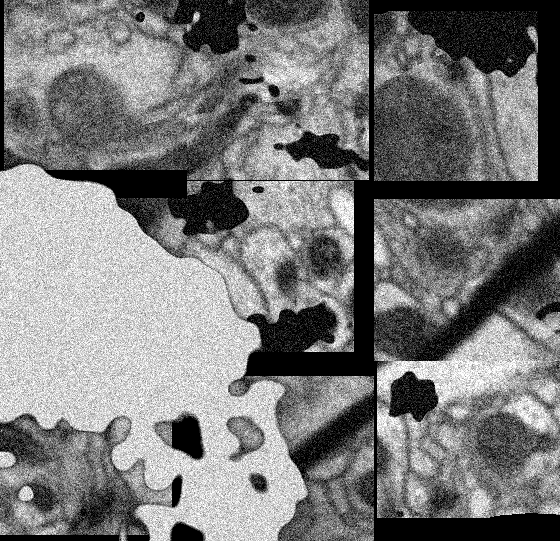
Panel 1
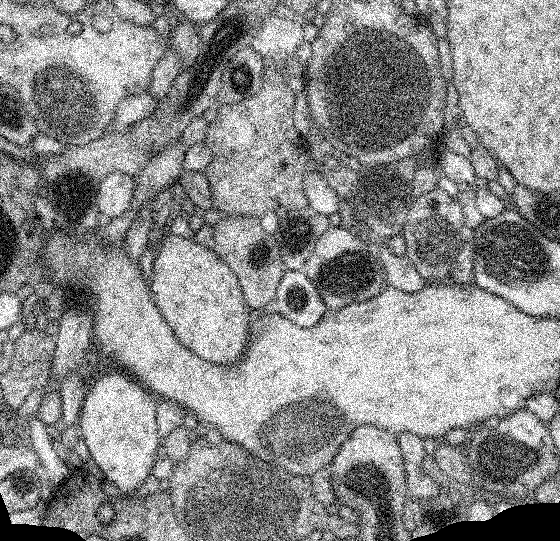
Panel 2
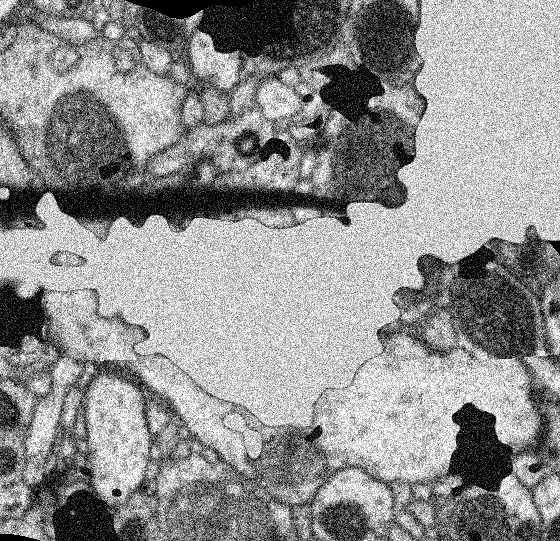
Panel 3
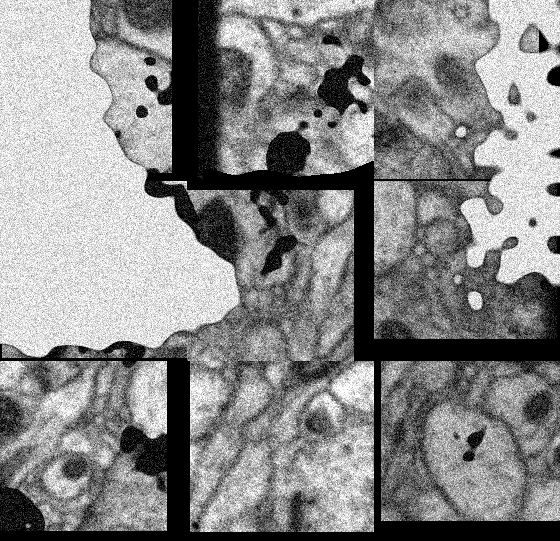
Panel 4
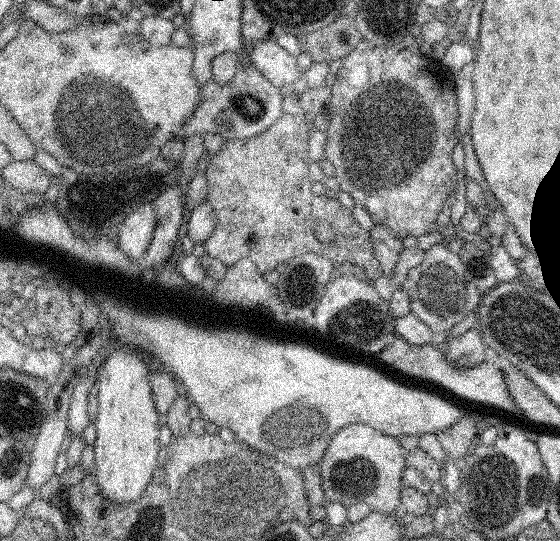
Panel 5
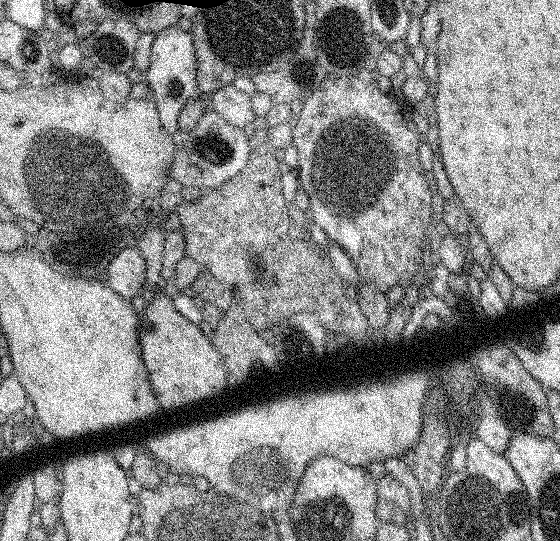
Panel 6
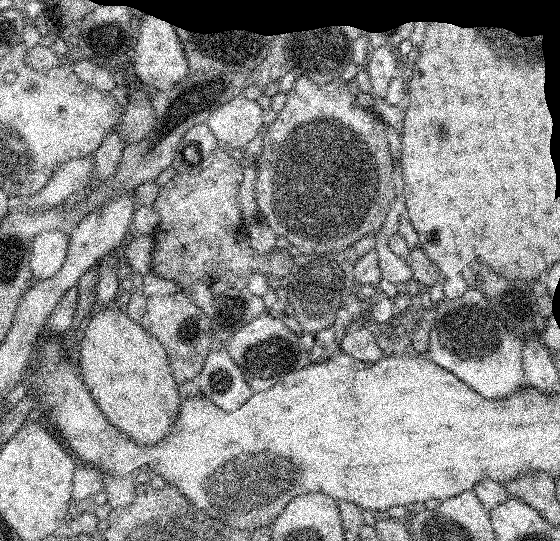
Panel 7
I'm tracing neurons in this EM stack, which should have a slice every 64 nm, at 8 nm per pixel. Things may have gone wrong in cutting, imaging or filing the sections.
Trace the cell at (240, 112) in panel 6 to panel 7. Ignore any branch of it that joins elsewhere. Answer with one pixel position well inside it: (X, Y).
(239, 122)

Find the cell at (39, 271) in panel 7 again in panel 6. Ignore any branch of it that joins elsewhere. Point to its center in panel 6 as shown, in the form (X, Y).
(127, 276)

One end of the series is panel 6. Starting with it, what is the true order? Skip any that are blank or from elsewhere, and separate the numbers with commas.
6, 5, 3, 1, 2, 7, 4

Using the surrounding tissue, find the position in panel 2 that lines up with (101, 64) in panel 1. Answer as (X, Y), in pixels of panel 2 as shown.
(85, 55)

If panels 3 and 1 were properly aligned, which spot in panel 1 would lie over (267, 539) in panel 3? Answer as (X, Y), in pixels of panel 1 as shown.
(303, 518)

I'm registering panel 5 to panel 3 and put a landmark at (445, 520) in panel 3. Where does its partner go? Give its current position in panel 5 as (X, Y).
(454, 478)

